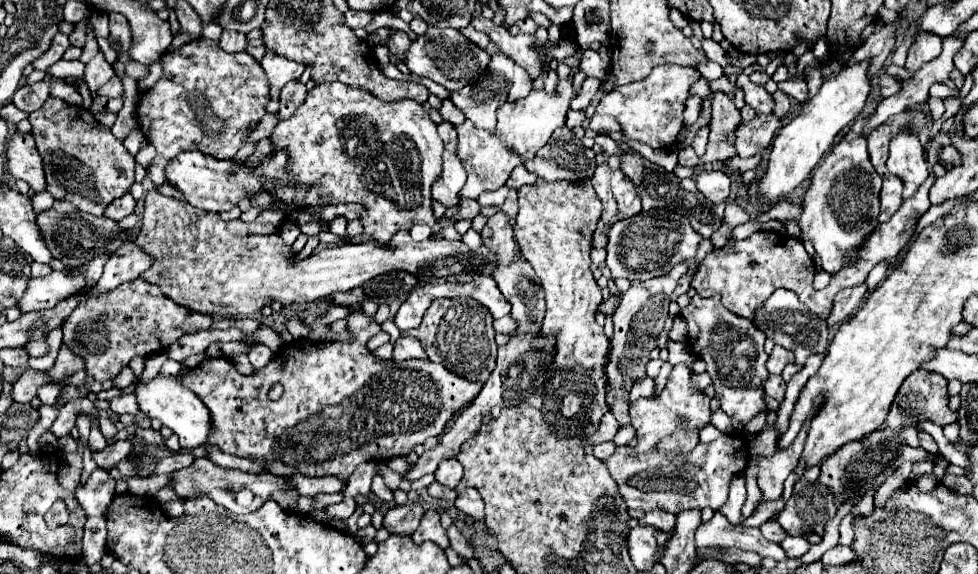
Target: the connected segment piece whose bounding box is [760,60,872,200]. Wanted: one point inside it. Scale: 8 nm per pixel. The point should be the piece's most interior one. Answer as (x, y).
(800, 146)

